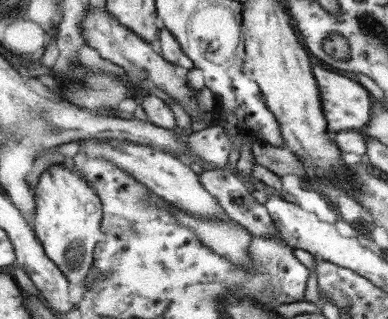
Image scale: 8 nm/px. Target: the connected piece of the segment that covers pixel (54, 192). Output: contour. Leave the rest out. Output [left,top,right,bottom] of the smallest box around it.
[32,164,102,284]

